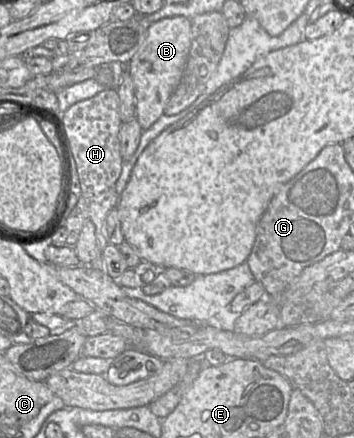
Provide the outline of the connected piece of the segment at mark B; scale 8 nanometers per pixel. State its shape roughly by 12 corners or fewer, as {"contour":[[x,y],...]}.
{"contour":[[163,18],[124,65],[143,131],[183,76],[191,19]]}

